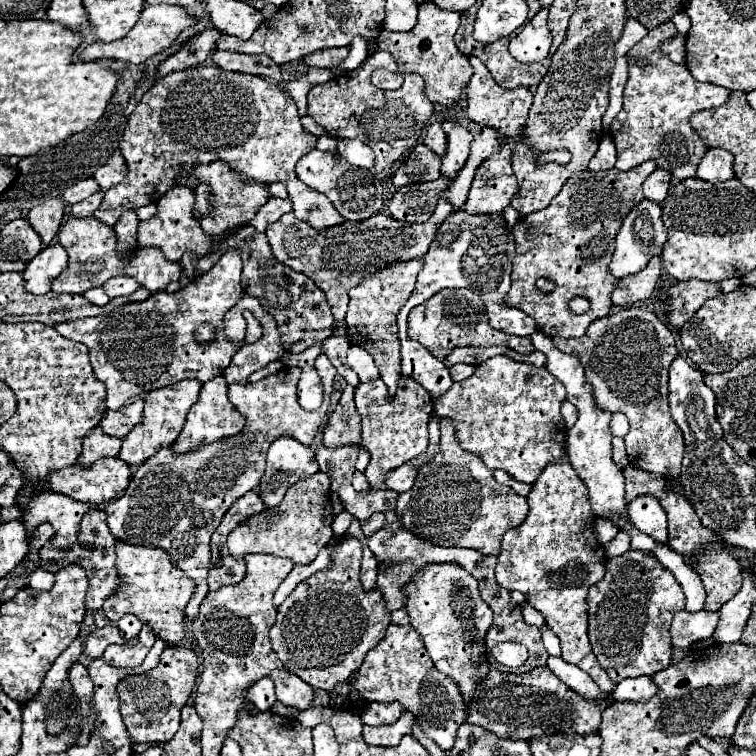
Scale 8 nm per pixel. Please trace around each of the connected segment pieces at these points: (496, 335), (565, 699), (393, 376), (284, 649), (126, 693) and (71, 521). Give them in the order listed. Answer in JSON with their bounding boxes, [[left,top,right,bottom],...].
[[409,288,535,360],[465,666,613,740],[345,260,423,396],[269,538,389,690],[117,646,199,742],[23,494,91,550]]

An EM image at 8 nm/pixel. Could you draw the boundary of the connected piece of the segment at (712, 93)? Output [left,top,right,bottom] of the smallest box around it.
[611,22,731,180]

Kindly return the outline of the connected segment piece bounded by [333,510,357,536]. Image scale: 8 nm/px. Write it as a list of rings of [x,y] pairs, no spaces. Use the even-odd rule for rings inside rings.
[[[341,512],[341,514],[337,514],[335,516],[335,520],[333,520],[333,532],[339,536],[339,534],[343,534],[343,532],[347,532],[347,524],[351,524],[353,520],[357,520],[357,518],[353,518],[349,512]]]

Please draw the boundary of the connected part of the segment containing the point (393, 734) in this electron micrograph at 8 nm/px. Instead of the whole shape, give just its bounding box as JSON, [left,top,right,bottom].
[363,712,413,746]

